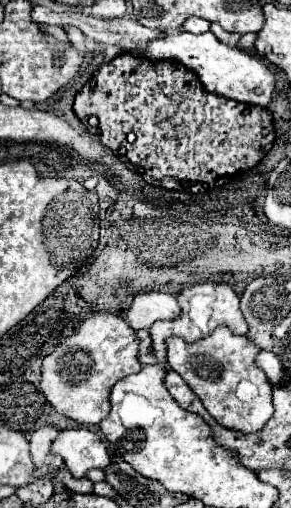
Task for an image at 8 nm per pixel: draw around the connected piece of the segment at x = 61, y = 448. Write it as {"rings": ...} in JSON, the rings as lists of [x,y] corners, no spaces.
{"rings":[[[84,427],[62,429],[52,443],[52,451],[64,459],[66,469],[76,479],[86,479],[90,469],[104,469],[110,463],[102,439]]]}

